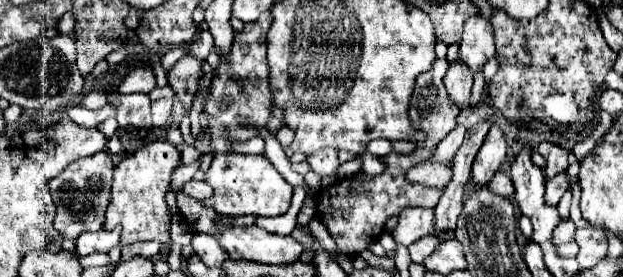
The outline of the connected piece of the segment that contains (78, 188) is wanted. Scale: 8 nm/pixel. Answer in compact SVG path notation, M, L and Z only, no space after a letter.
M107 151L89 155L69 163L57 177L51 179L51 195L57 205L55 229L65 239L77 239L85 231L97 231L105 223L105 209L109 205L109 189L113 183L113 159Z

